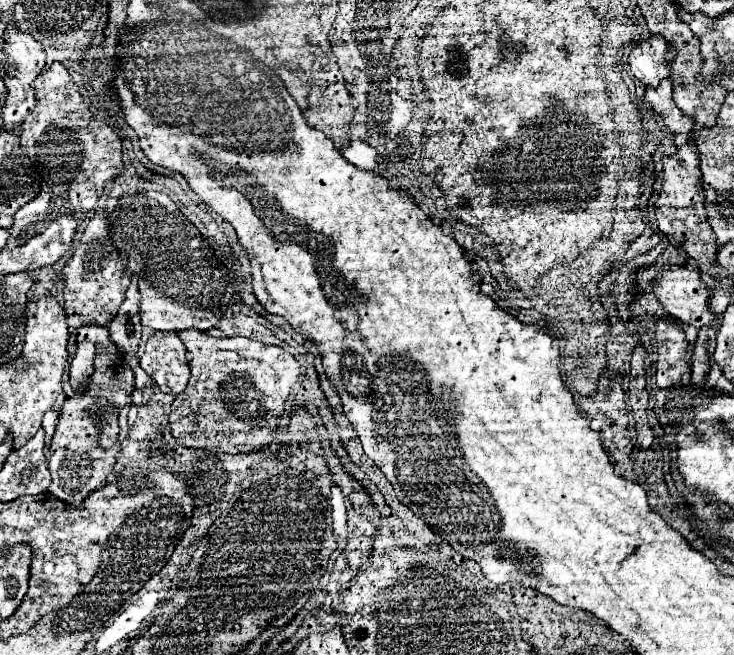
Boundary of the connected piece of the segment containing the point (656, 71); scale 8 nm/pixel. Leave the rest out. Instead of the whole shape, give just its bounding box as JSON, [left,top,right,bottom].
[630,36,674,87]

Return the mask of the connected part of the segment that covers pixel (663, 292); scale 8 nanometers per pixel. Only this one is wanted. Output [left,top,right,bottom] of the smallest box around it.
[650,266,712,328]

